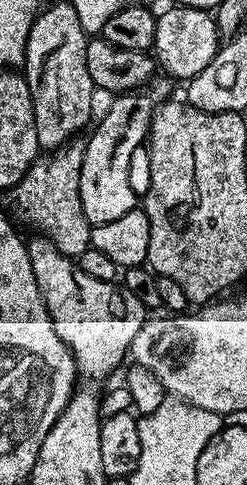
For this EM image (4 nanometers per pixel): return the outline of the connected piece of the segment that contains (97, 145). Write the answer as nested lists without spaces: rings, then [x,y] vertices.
[[[166,78],[149,81],[151,97],[146,90],[115,95],[102,121],[93,125],[94,133],[92,128],[90,141],[84,144],[84,162],[80,166],[80,202],[90,225],[112,222],[136,207],[130,163],[134,160],[134,151],[147,143],[156,102],[165,101],[171,95],[169,83]]]

